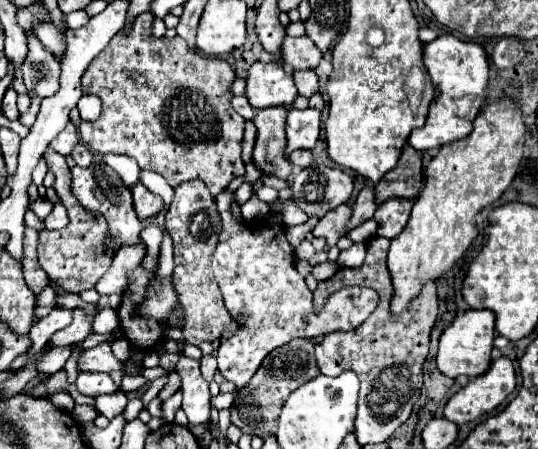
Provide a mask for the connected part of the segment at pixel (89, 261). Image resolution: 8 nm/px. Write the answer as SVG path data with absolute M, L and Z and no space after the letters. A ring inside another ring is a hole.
M47 149L43 155L45 163L49 165L49 169L55 173L57 181L55 181L55 191L61 197L61 203L65 205L65 209L69 211L69 225L65 229L47 230L39 232L39 240L37 245L37 257L39 257L39 265L41 269L53 279L57 281L65 291L69 293L81 293L85 289L93 289L97 285L97 281L103 277L103 273L107 273L111 261L113 261L113 251L105 251L105 233L107 233L107 225L103 217L95 217L93 213L89 213L71 193L69 193L69 185L71 185L71 171L65 163L63 155L57 155L57 151Z

